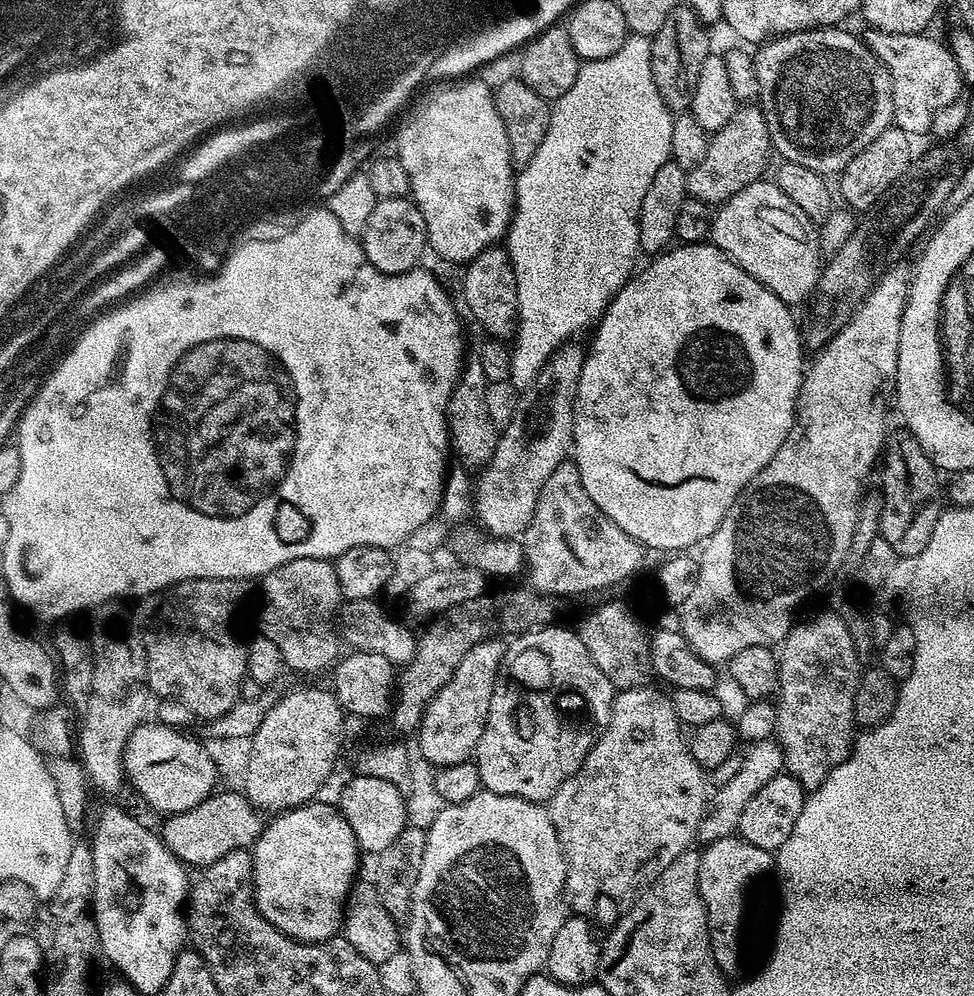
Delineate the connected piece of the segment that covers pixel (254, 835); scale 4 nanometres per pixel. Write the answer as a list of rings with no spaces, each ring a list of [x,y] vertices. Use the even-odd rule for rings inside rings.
[[[213,791],[197,808],[169,815],[164,824],[162,839],[165,846],[179,858],[181,864],[192,870],[199,870],[218,862],[218,858],[226,858],[239,848],[248,850],[256,843],[263,832],[265,821],[261,813],[244,795],[243,791]]]

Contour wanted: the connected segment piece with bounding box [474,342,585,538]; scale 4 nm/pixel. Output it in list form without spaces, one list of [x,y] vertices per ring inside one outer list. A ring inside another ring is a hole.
[[[569,342],[564,347],[559,348],[553,356],[551,356],[542,366],[542,370],[538,370],[538,374],[532,379],[531,384],[523,389],[524,392],[520,396],[520,401],[516,404],[516,409],[512,412],[512,417],[508,420],[508,425],[503,425],[502,431],[499,433],[496,449],[494,454],[490,457],[487,464],[484,465],[482,471],[479,473],[480,481],[475,481],[474,484],[474,516],[478,521],[479,527],[487,532],[490,536],[500,536],[503,538],[516,538],[523,533],[524,527],[530,522],[530,518],[534,512],[534,506],[538,502],[538,494],[542,494],[542,486],[546,486],[546,478],[550,478],[550,474],[554,474],[554,470],[558,470],[560,464],[565,463],[569,459],[572,452],[572,423],[574,422],[574,402],[576,401],[576,387],[578,386],[578,378],[582,374],[582,366],[584,365],[585,349],[579,348],[576,342]]]

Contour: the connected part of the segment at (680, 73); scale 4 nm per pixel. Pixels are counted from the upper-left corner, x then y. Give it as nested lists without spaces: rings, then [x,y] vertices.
[[[680,2],[674,10],[670,10],[666,22],[662,22],[662,30],[658,30],[650,38],[650,70],[654,74],[654,86],[658,86],[662,102],[673,114],[687,113],[692,107],[698,74],[710,55],[708,32],[709,29],[696,16],[695,10],[689,8],[687,3]]]

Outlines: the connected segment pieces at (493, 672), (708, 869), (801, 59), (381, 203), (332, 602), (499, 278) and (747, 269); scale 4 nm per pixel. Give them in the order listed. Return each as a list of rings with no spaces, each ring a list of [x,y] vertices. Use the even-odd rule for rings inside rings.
[[[486,638],[470,650],[458,665],[458,670],[434,694],[434,698],[424,708],[420,727],[414,733],[418,754],[437,769],[462,764],[473,759],[484,723],[490,710],[490,698],[494,698],[494,686],[500,676],[500,664],[504,660],[506,644],[500,638]]]
[[[738,834],[709,840],[700,852],[698,890],[708,915],[708,933],[718,966],[729,978],[735,978],[744,968],[748,956],[744,953],[744,919],[748,916],[748,899],[752,887],[764,871],[774,864],[773,853],[743,840]]]
[[[844,26],[807,28],[805,32],[775,37],[754,52],[760,91],[758,107],[766,118],[775,155],[798,162],[798,166],[806,166],[826,178],[831,177],[831,172],[833,175],[842,171],[854,154],[862,154],[893,123],[891,76],[863,39],[846,29]]]
[[[411,198],[377,200],[358,239],[368,261],[386,274],[402,274],[417,267],[428,248],[426,222],[422,218],[422,210],[418,210],[415,200]]]
[[[318,558],[291,560],[270,570],[259,584],[264,605],[260,608],[258,632],[278,646],[285,669],[289,673],[331,669],[342,649],[342,637],[338,631],[338,609],[342,597],[333,561]]]
[[[493,246],[482,250],[482,254],[463,265],[462,272],[460,292],[473,322],[485,332],[485,337],[507,341],[515,333],[518,320],[518,286],[507,247]]]
[[[761,178],[750,186],[738,190],[728,201],[715,209],[712,218],[711,243],[722,250],[750,278],[762,282],[766,290],[770,290],[784,304],[796,306],[800,299],[811,297],[812,291],[822,271],[822,253],[820,250],[820,233],[817,225],[813,224],[780,187],[771,179]]]

